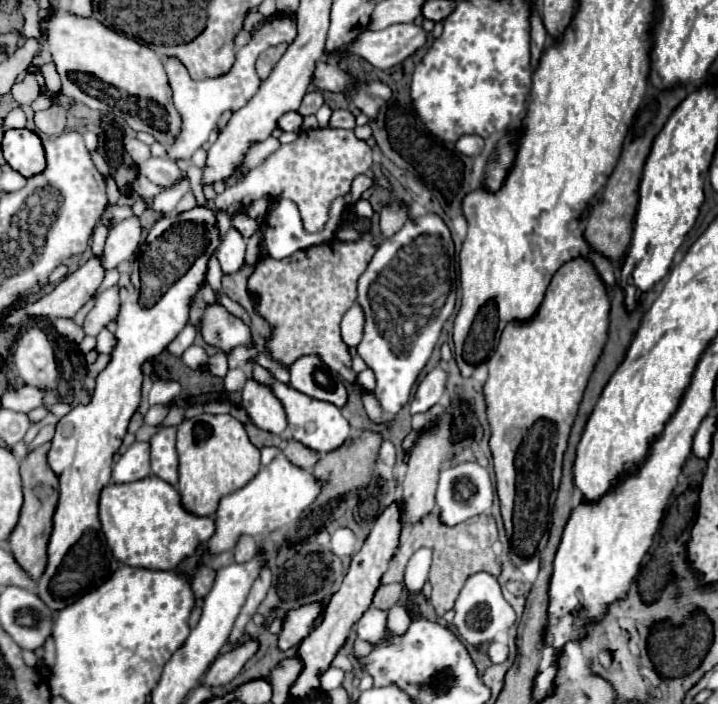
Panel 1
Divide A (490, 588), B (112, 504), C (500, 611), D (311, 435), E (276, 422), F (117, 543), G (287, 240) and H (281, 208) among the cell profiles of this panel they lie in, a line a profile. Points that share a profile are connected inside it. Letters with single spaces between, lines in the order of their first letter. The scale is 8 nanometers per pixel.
A C
B F
D
E
G H

